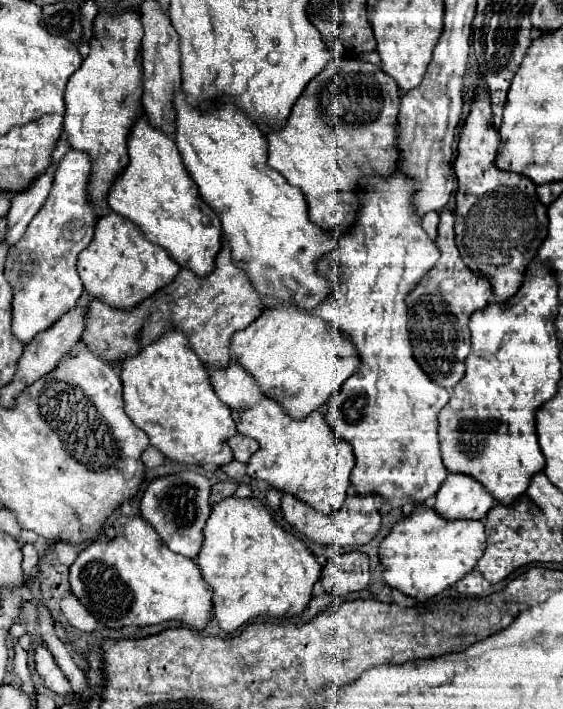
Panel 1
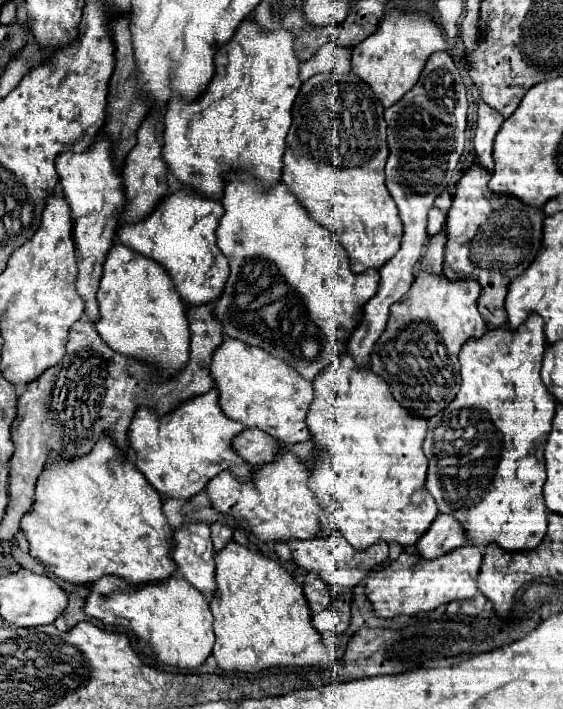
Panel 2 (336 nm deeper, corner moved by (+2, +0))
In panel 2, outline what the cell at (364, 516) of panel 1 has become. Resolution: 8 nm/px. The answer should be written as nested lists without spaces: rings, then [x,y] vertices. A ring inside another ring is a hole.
[[[331,534],[327,538],[313,538],[313,540],[291,540],[291,542],[287,542],[287,546],[291,548],[293,562],[299,568],[313,572],[317,578],[321,578],[329,586],[331,598],[339,598],[341,594],[355,588],[367,576],[369,570],[383,566],[387,562],[387,554],[389,554],[387,544],[381,542],[367,550],[357,550],[357,558],[355,558],[355,548],[351,548],[351,544],[339,534]]]

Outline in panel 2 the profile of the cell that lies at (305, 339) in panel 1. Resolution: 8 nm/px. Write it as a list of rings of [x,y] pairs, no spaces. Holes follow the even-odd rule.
[[[229,338],[213,354],[211,376],[219,390],[219,406],[227,418],[241,422],[245,428],[259,428],[287,446],[311,440],[305,416],[313,402],[313,386],[299,378],[287,362],[279,362],[279,358],[257,346]]]

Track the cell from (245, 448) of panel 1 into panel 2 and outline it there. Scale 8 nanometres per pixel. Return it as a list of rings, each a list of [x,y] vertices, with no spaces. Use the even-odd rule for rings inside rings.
[[[257,428],[243,430],[233,440],[233,448],[251,466],[269,464],[279,454],[279,442],[275,438],[271,438],[269,434],[265,434],[263,430],[257,430]]]

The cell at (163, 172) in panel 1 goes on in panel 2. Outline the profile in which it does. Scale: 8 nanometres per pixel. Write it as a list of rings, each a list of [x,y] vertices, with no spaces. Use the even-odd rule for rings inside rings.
[[[181,190],[165,198],[143,222],[121,226],[117,238],[137,254],[161,264],[175,282],[181,298],[185,298],[185,304],[203,306],[219,300],[229,278],[229,262],[219,250],[215,238],[223,212],[225,210],[219,202],[211,202],[191,190]]]

